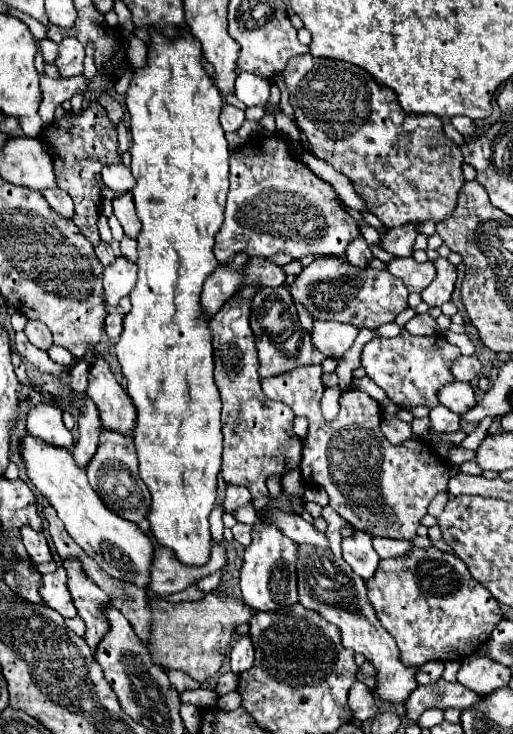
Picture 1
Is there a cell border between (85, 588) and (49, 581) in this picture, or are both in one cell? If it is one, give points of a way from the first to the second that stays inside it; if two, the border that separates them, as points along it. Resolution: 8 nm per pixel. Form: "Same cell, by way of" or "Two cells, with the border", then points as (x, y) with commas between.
Two cells, with the border (62, 564), (62, 566), (64, 566), (64, 568), (67, 570), (66, 586), (70, 591), (74, 606), (77, 610), (77, 615)

